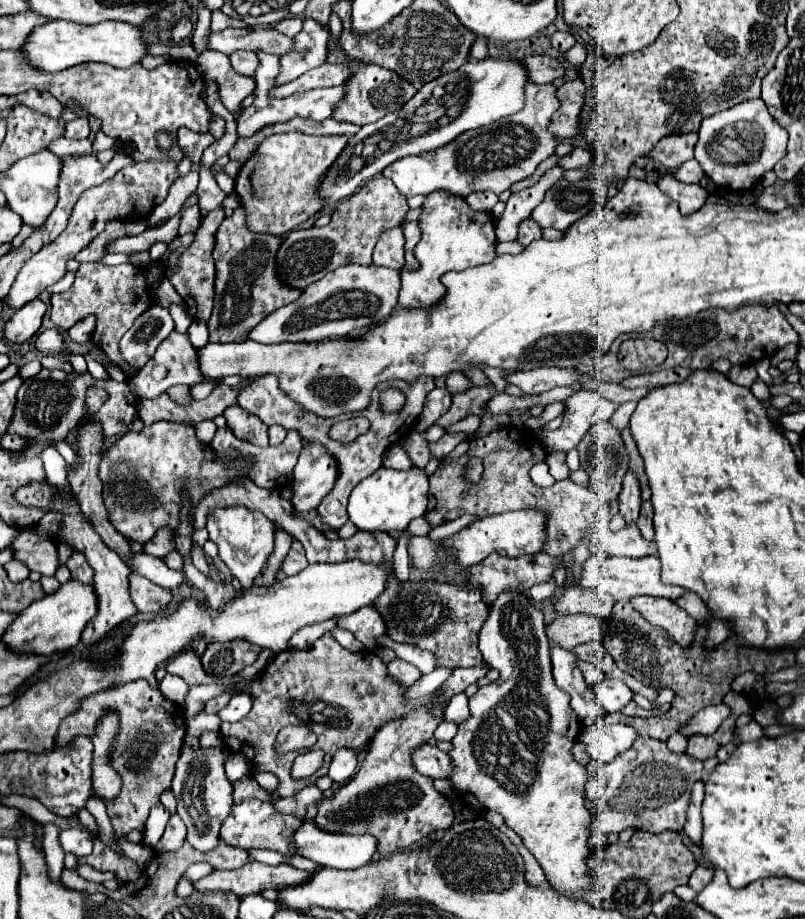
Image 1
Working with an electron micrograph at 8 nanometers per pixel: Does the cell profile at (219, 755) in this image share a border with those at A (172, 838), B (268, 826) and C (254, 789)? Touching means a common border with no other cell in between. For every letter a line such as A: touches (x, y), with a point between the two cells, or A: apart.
A: touches (184, 824)
B: touches (224, 821)
C: touches (232, 794)

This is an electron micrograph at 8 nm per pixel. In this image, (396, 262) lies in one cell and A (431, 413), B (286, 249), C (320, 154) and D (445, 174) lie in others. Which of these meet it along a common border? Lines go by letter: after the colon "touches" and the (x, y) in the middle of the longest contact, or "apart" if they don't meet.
A: apart
B: touches (379, 238)
C: apart
D: apart

